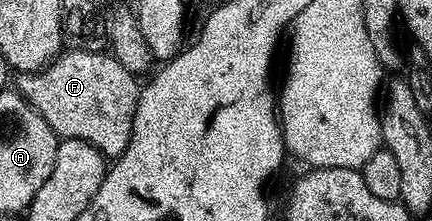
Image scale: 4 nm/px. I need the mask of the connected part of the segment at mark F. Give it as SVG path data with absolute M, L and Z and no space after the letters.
M89 48L73 49L77 50L66 49L41 70L18 73L16 93L47 120L58 139L90 142L106 159L118 158L131 136L139 93L138 79L108 52L96 54L93 50L85 50Z

